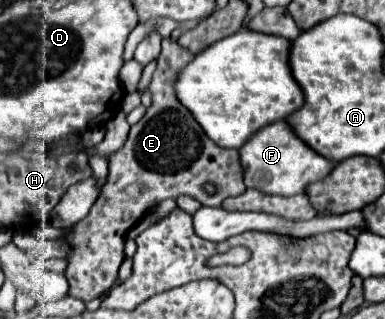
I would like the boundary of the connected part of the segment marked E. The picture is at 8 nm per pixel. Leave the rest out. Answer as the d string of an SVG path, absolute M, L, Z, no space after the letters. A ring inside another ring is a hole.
M172 38L162 40L162 52L150 82L152 106L146 110L142 120L130 128L126 144L110 158L108 182L88 216L66 234L68 242L74 246L66 268L66 280L70 284L68 294L74 298L84 302L92 300L114 284L118 268L124 262L126 232L138 224L156 202L192 196L202 206L220 206L222 200L246 192L238 152L212 144L196 120L192 120L190 112L174 98L172 88L176 76L188 60L192 60L192 52L188 48L182 48ZM204 182L214 182L218 186L218 194L208 196L202 190Z

